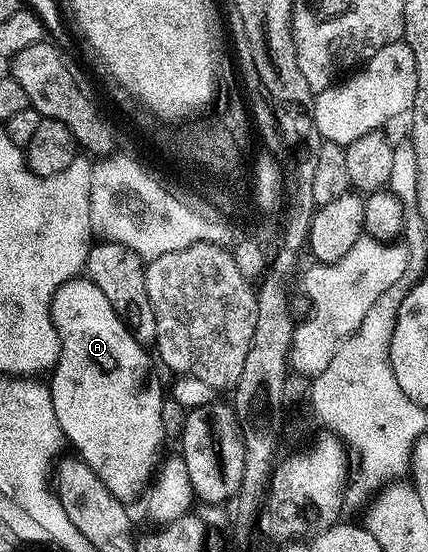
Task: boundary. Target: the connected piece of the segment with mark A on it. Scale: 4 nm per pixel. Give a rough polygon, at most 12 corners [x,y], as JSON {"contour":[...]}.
{"contour":[[91,279],[60,285],[48,386],[69,446],[133,504],[164,384]]}

